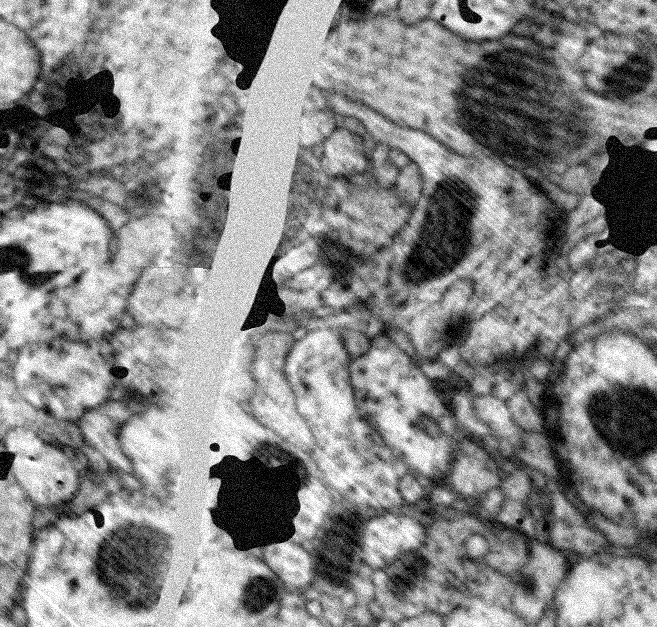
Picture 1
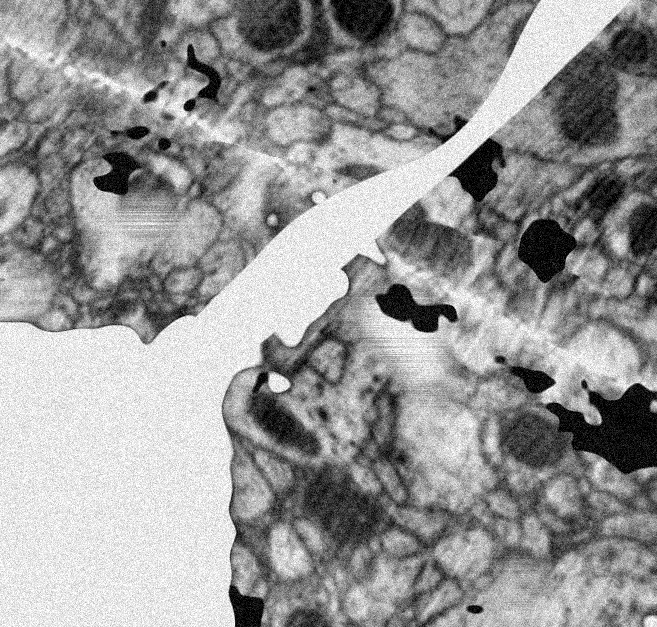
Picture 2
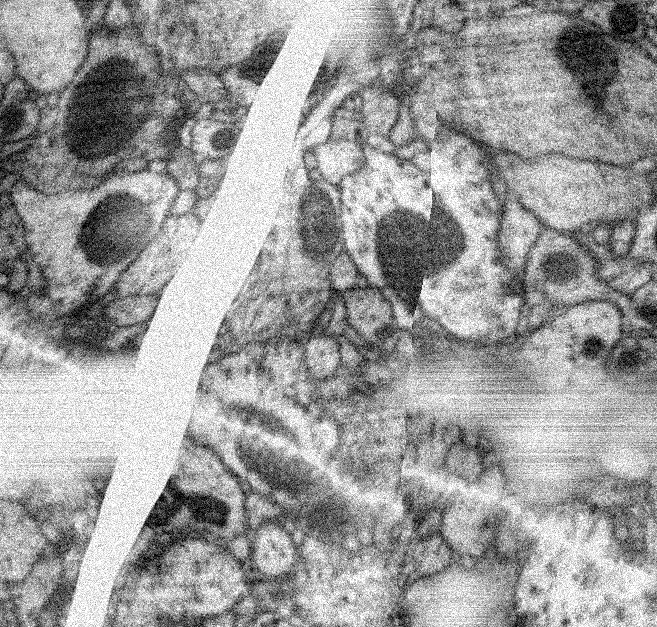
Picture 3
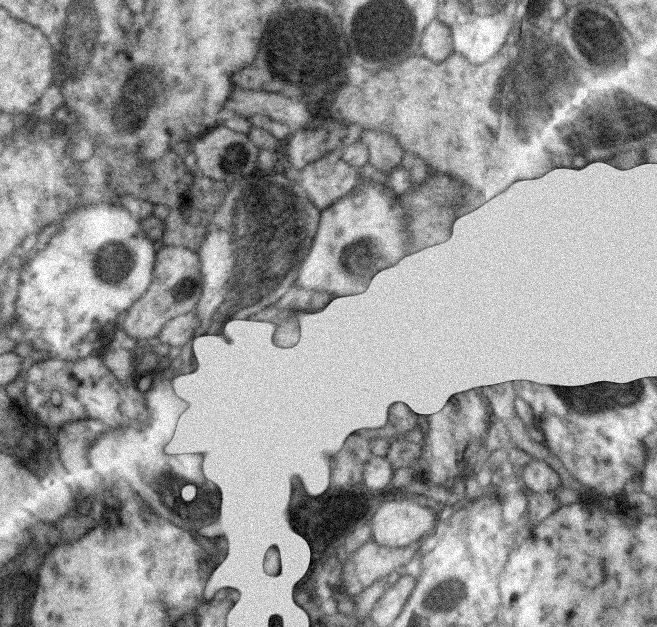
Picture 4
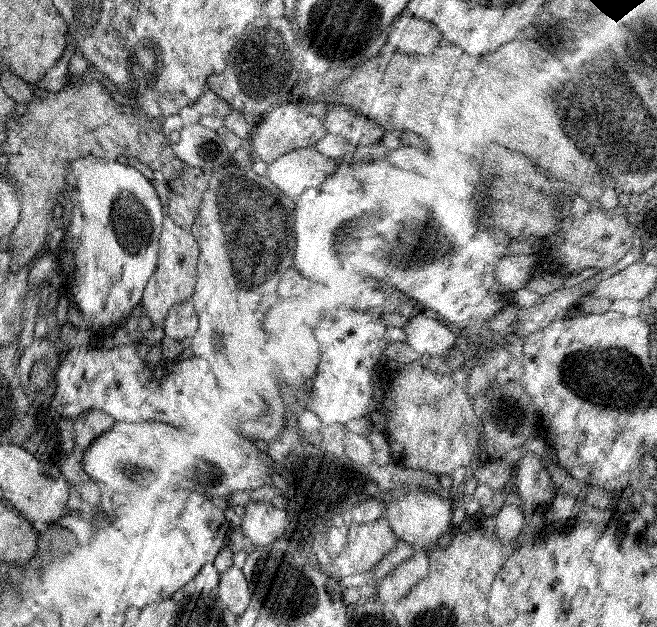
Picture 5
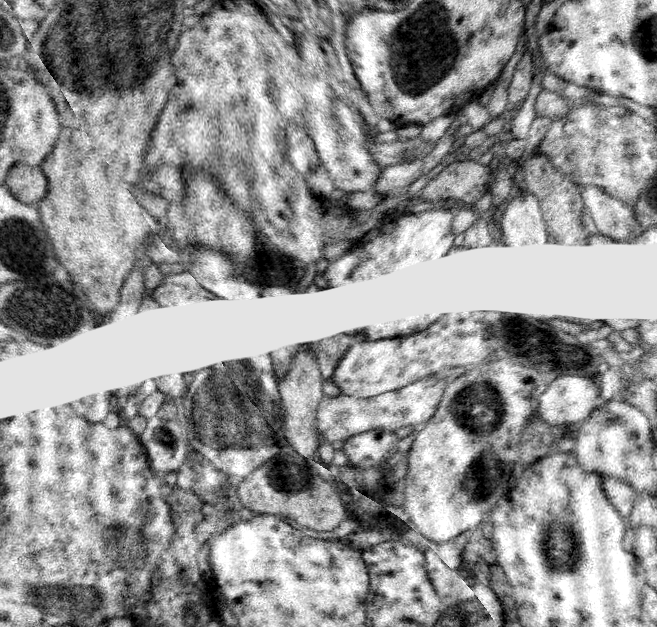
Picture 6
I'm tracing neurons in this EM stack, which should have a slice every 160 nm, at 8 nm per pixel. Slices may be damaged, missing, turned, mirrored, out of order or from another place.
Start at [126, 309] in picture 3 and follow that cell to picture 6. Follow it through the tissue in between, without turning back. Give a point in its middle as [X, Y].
[301, 391]

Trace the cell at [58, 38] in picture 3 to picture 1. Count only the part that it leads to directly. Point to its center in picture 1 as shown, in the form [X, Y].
[2, 62]

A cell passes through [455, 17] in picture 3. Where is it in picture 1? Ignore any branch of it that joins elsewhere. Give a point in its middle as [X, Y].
[415, 4]

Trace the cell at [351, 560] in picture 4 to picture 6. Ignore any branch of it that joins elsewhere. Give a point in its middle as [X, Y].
[562, 203]

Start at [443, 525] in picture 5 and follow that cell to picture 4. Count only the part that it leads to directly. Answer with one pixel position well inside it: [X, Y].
[399, 522]

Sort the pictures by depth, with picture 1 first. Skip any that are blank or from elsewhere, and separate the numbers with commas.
1, 6, 4, 5, 2, 3

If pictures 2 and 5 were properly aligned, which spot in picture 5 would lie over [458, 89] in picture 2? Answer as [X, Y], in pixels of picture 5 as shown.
[482, 111]

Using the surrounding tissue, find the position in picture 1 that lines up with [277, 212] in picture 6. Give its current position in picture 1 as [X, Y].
[421, 273]

